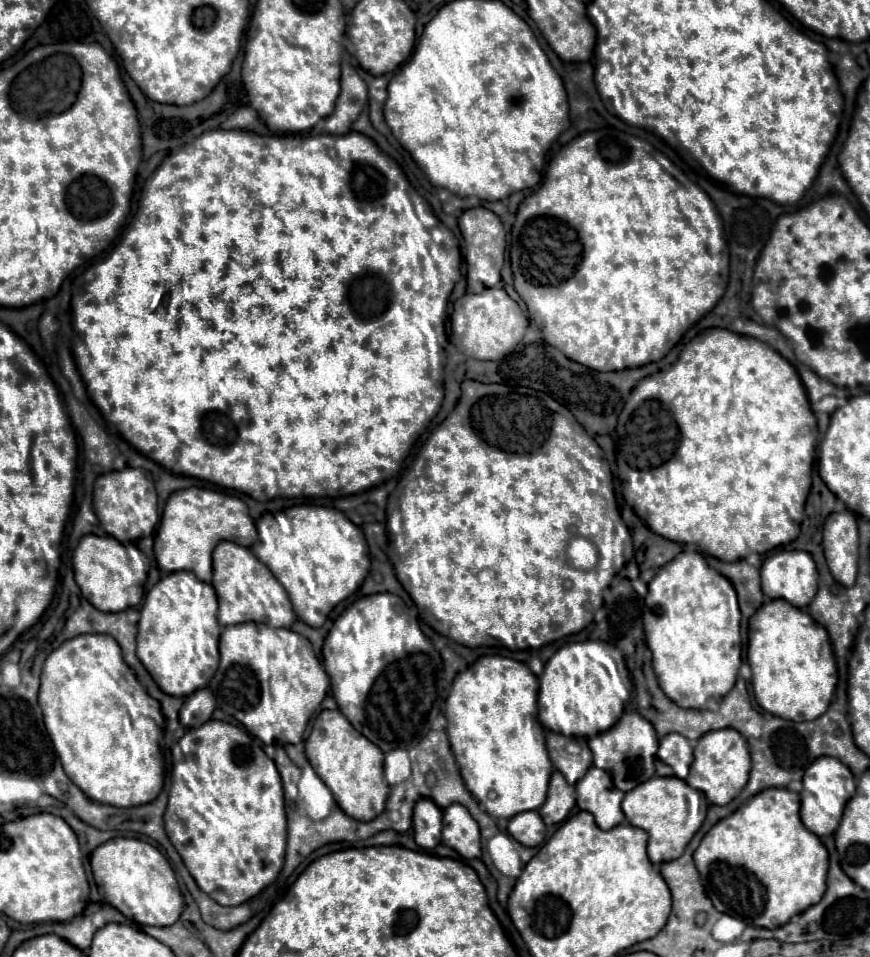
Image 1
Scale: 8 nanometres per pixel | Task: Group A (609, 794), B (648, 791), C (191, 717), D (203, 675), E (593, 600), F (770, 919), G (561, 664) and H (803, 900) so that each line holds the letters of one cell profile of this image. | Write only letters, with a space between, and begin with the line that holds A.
A
B
C
D
E
F H
G

